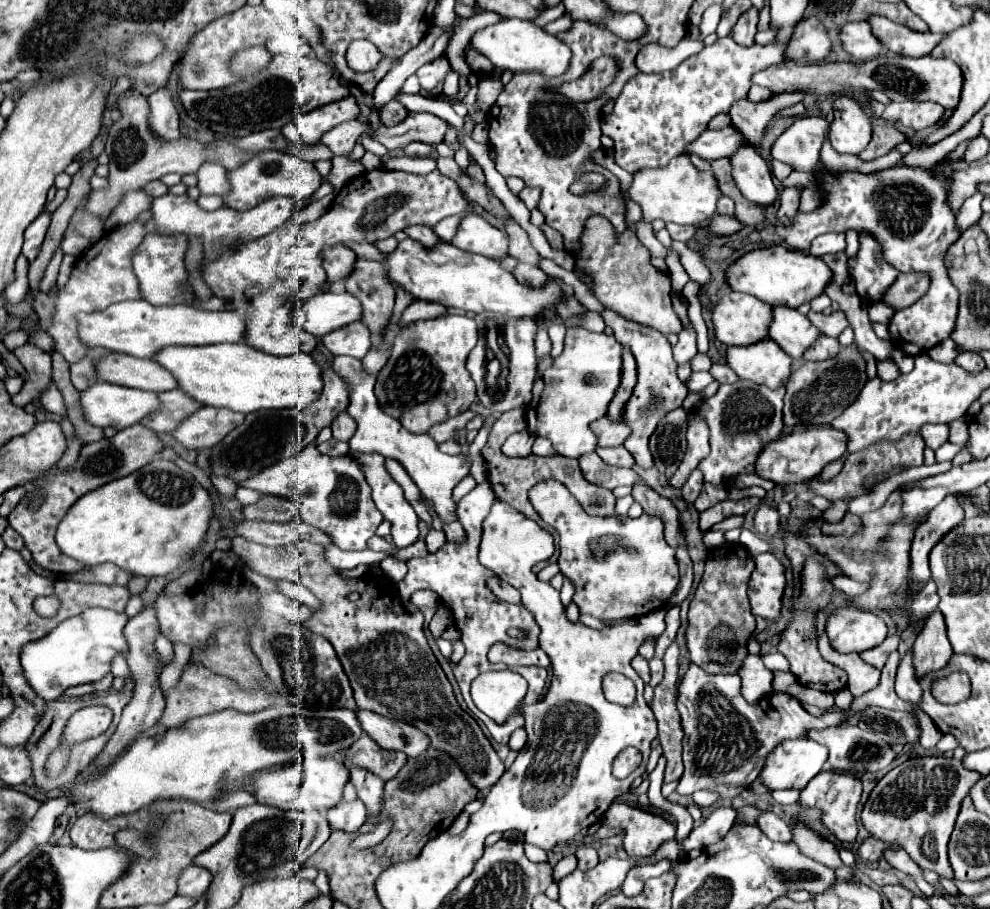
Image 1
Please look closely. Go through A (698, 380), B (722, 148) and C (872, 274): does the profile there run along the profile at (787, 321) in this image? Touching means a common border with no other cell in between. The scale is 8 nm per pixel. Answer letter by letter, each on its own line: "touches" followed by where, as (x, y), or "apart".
A: apart
B: apart
C: apart

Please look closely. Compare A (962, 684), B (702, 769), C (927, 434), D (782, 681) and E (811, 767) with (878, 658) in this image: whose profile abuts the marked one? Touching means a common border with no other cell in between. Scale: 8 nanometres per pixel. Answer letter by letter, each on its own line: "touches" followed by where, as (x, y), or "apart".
A: apart
B: touches (886, 659)
C: apart
D: apart
E: apart

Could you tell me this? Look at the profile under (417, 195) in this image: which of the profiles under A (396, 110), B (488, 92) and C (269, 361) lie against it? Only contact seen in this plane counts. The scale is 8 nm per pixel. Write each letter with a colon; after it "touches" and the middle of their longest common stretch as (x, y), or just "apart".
A: apart
B: apart
C: touches (274, 354)

